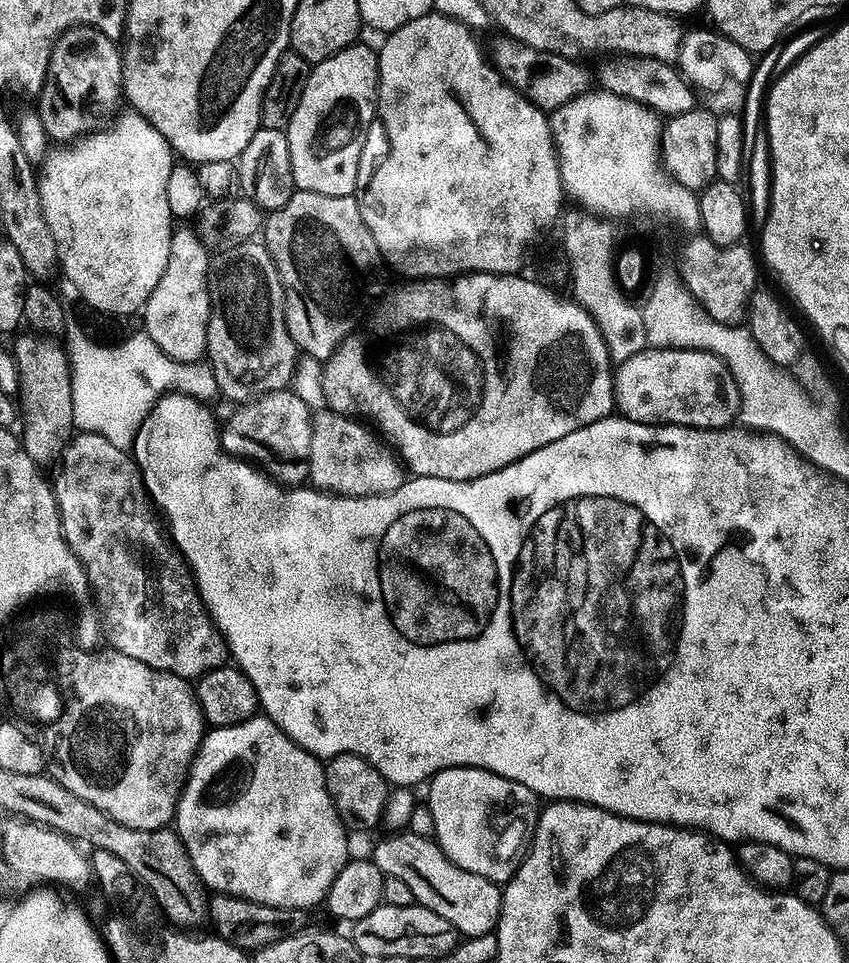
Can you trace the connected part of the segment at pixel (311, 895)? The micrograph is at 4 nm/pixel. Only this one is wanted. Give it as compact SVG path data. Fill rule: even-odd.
M257 714L251 716L241 724L231 724L225 728L213 727L200 744L196 758L192 762L192 769L188 772L188 779L184 781L184 791L176 803L174 830L180 836L180 841L186 846L190 854L190 862L194 862L194 870L200 876L205 889L213 893L224 893L229 897L240 897L251 903L265 904L270 907L314 909L315 904L323 905L328 899L328 891L350 859L348 853L349 829L340 821L338 810L328 793L326 786L325 765L315 756L311 756L306 749L298 746L290 739L269 716Z

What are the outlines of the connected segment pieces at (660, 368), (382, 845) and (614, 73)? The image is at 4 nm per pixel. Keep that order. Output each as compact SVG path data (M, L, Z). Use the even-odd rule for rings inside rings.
M649 346L615 369L614 408L623 419L639 424L726 428L739 417L740 395L730 370L713 352Z
M407 830L386 837L386 840L378 841L376 849L370 852L370 859L381 868L385 876L393 876L401 882L406 882L406 886L410 886L410 894L414 894L416 903L426 910L434 910L434 914L442 914L442 918L446 918L446 922L450 922L450 926L454 926L461 937L471 938L495 933L500 922L501 885L482 878L482 874L470 874L470 870L462 870L457 864L450 862L435 839Z
M619 54L609 55L601 60L604 61L594 68L594 76L603 91L613 92L639 104L645 104L653 112L666 118L681 116L684 112L689 112L691 108L697 107L698 100L692 97L693 85L673 65L645 56Z

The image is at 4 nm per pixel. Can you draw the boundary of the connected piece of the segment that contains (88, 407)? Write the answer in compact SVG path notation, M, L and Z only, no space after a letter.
M137 330L133 336L125 338L121 344L99 344L91 340L91 335L84 331L80 336L72 336L72 359L70 366L70 390L72 391L72 405L74 406L74 425L80 432L93 432L113 446L128 450L137 442L145 420L152 413L152 408L164 397L171 393L180 393L185 397L192 397L197 402L207 402L213 395L217 395L216 379L211 367L204 362L184 363L170 358L150 338L148 333Z

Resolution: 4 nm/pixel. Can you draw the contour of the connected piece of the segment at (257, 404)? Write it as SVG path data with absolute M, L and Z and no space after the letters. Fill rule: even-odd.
M291 390L266 392L241 403L237 408L240 409L225 424L223 421L220 432L221 448L230 457L255 462L281 486L303 485L310 476L310 438L314 415L312 409Z

